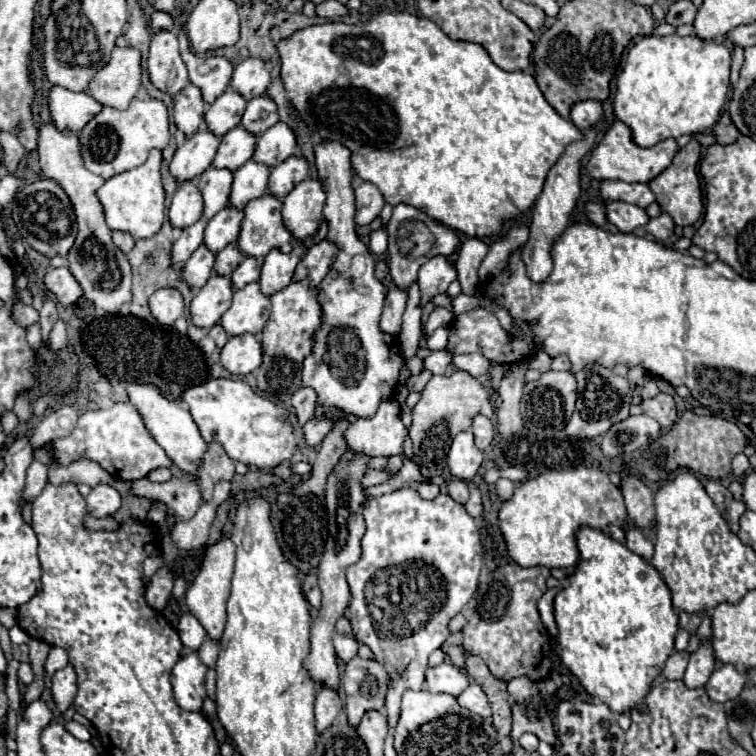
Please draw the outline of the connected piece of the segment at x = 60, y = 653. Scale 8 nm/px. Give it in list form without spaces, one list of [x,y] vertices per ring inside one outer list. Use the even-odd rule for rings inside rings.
[[[54,646],[54,648],[50,650],[48,658],[46,658],[46,672],[48,672],[48,674],[54,674],[56,670],[64,668],[66,664],[68,664],[68,654],[66,654],[66,650]]]

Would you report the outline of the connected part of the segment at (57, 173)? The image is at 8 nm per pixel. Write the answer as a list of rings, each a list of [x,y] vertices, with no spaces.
[[[54,124],[42,126],[40,138],[38,138],[38,156],[40,156],[42,172],[64,188],[76,212],[78,234],[76,234],[74,246],[70,248],[70,254],[66,256],[70,272],[76,278],[76,282],[82,286],[84,298],[92,302],[96,310],[116,314],[124,304],[130,302],[132,270],[130,270],[130,262],[126,260],[126,256],[118,250],[118,246],[114,246],[112,232],[108,230],[104,222],[102,204],[96,196],[96,190],[104,184],[104,180],[84,168],[78,136],[76,134],[66,136]]]

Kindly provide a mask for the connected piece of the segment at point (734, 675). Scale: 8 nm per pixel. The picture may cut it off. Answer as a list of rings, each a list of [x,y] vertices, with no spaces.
[[[722,664],[712,672],[712,676],[704,688],[706,688],[706,694],[710,696],[710,700],[726,702],[726,700],[736,698],[742,692],[744,676],[740,672],[736,672],[734,666]]]

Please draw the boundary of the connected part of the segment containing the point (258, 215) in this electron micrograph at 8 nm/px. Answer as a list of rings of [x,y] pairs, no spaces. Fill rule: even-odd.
[[[264,194],[262,198],[250,200],[246,204],[236,242],[242,254],[254,258],[264,258],[272,250],[290,254],[292,236],[282,228],[280,206],[282,202],[270,194]]]

